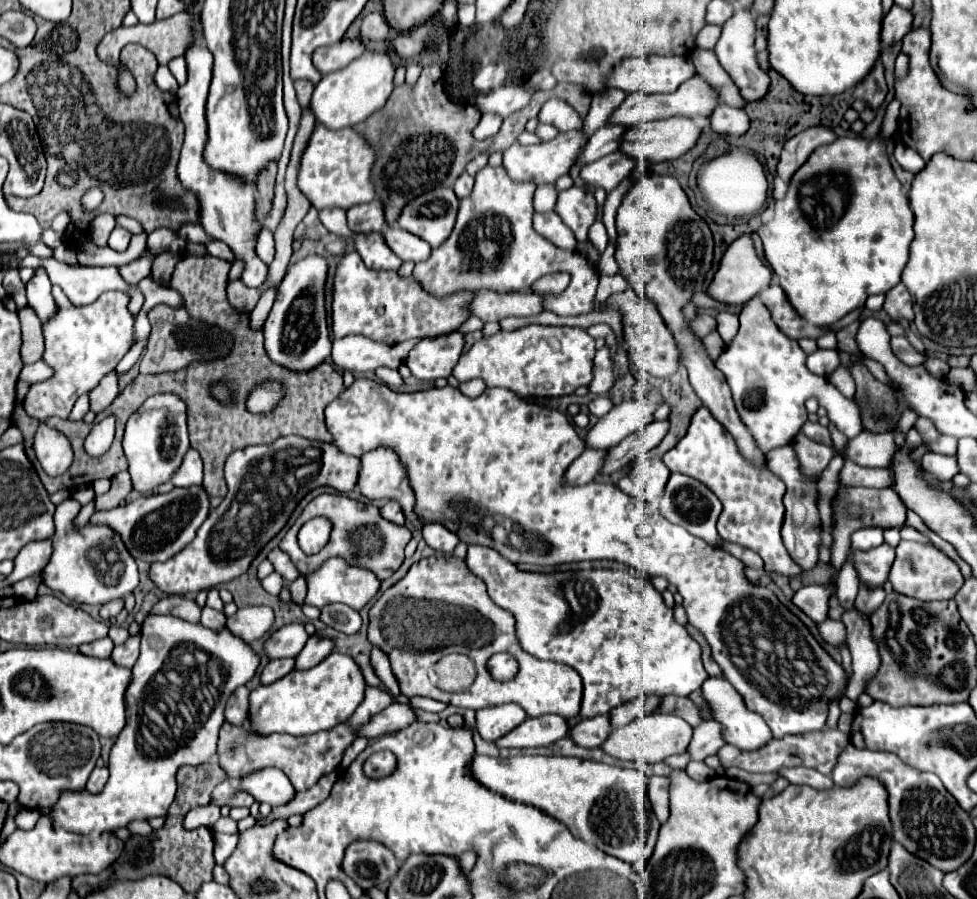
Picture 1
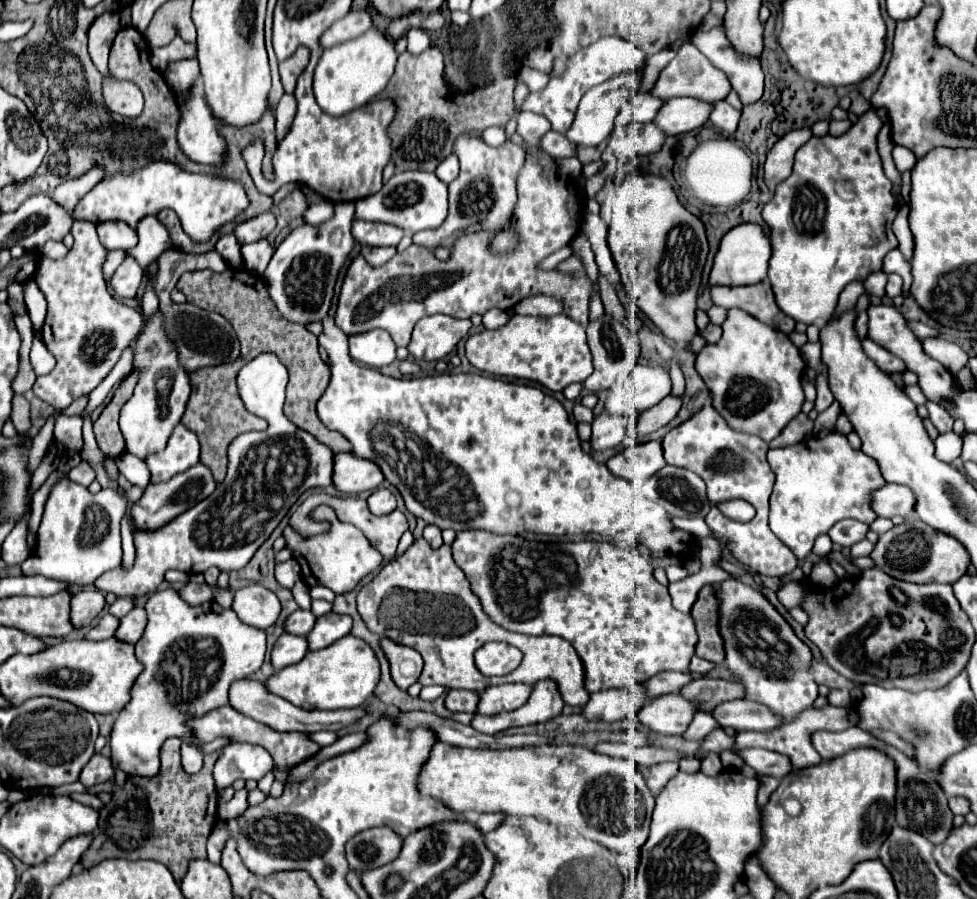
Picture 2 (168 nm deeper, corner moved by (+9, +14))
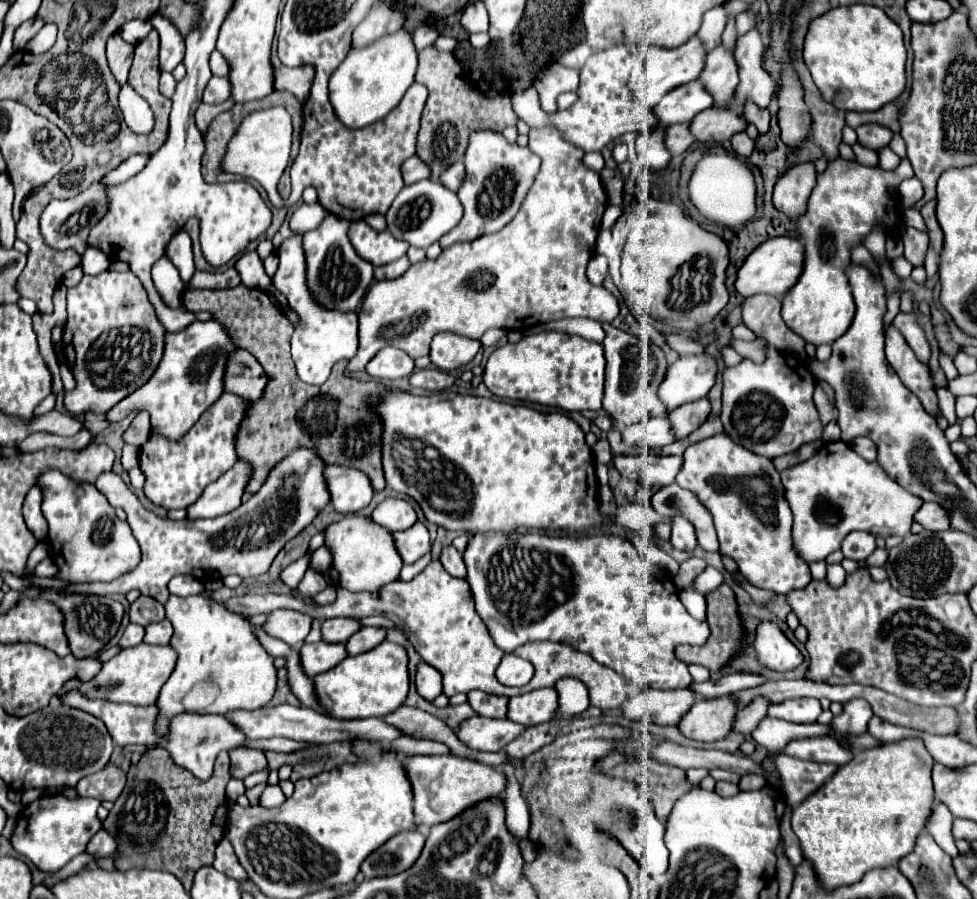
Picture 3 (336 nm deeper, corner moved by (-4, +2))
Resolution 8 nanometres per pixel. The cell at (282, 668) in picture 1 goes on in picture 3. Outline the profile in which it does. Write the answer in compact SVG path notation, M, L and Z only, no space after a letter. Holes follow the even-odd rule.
M323 640L317 644L303 644L299 654L301 654L301 668L303 672L307 672L307 676L327 672L333 666L337 666L343 658L347 658L347 650L343 644L327 644Z

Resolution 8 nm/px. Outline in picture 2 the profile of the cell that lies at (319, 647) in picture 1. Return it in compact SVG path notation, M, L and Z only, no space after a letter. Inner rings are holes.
M326 614L318 618L318 624L314 626L314 632L310 632L310 650L322 650L336 640L344 638L352 630L352 618L350 616L340 616L340 614Z

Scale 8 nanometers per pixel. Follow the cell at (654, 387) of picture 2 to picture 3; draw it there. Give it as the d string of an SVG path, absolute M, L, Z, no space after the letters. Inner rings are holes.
M709 354L679 358L669 366L659 386L659 400L663 400L665 408L675 410L687 402L705 398L715 384L715 372L715 360Z

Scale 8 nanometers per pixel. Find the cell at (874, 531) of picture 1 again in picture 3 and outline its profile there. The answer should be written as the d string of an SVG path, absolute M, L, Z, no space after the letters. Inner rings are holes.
M851 532L843 540L843 548L841 550L843 550L843 554L847 550L847 558L849 560L863 562L875 550L875 536L867 534L867 532Z

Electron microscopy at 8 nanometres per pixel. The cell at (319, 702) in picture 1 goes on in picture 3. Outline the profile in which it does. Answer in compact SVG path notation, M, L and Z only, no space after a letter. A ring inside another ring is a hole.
M383 642L375 646L371 652L347 658L341 664L337 664L337 668L331 668L315 676L313 684L319 706L331 718L341 718L341 720L355 720L369 716L383 718L387 716L387 712L399 708L407 698L407 690L409 690L407 652L403 646Z

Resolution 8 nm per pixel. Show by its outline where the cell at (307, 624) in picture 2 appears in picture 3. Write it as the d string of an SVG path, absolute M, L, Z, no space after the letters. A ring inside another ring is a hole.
M331 618L321 624L321 638L329 644L345 642L351 634L359 630L359 622L355 618Z

